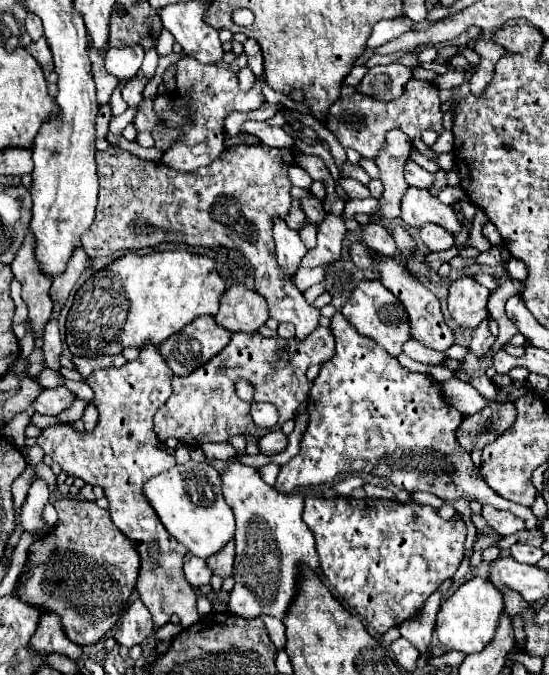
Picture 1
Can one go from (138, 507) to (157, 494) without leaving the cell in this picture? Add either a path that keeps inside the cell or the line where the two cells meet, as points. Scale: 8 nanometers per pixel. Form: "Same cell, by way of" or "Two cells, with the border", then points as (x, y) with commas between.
Two cells, with the border (159, 475), (149, 478), (149, 481), (145, 482), (143, 488), (144, 495), (148, 498), (149, 506), (154, 508), (159, 517)

